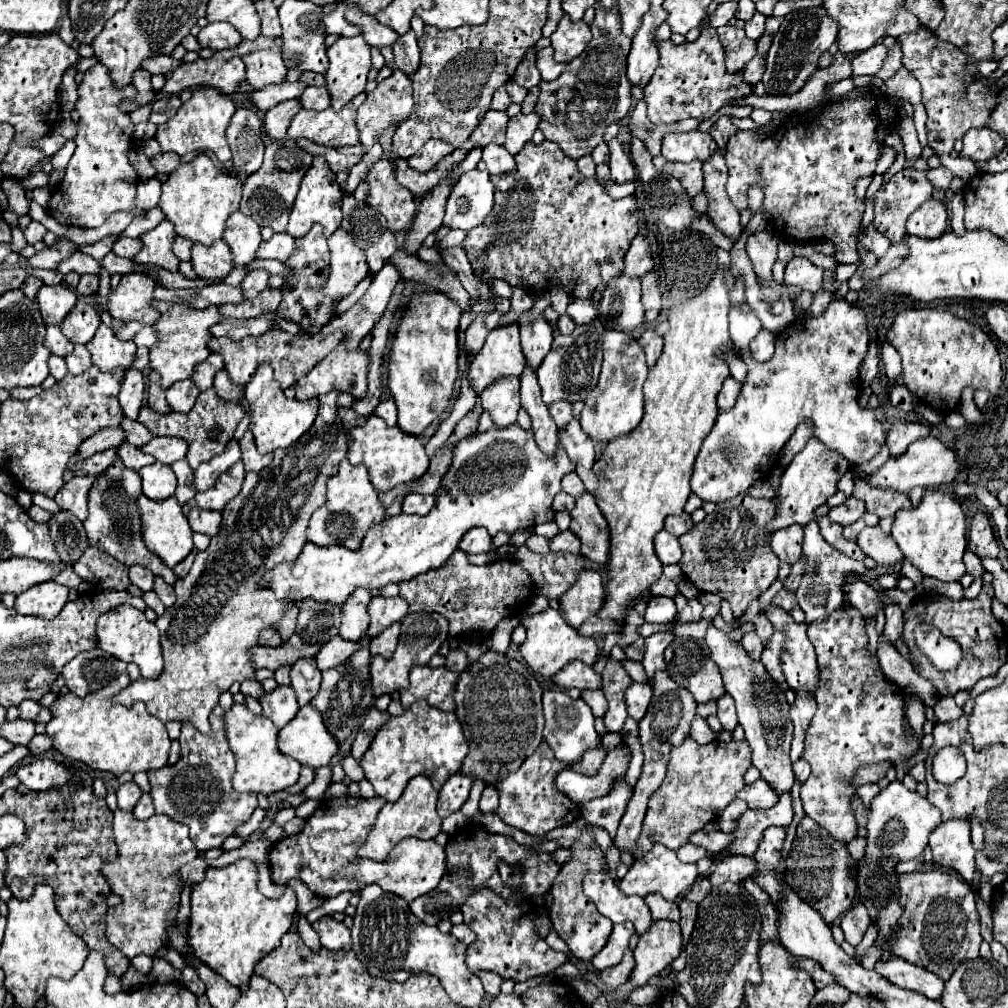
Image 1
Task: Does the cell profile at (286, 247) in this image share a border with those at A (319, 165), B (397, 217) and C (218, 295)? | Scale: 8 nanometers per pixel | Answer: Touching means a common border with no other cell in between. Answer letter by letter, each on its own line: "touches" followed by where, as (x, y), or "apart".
A: touches (291, 235)
B: apart
C: apart

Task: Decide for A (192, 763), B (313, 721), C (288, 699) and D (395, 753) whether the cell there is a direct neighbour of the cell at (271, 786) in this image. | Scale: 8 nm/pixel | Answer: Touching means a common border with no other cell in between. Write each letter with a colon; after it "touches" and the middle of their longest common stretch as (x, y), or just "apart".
A: touches (234, 761)
B: touches (285, 753)
C: touches (270, 720)
D: apart

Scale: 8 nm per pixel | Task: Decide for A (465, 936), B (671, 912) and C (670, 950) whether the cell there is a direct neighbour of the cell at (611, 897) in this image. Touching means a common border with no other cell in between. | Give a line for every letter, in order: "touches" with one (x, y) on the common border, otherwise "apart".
A: apart
B: touches (648, 908)
C: touches (647, 929)

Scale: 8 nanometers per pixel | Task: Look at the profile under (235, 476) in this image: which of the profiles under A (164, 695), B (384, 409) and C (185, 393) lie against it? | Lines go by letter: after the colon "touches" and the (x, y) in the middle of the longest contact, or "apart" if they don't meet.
A: touches (237, 493)
B: apart
C: apart

